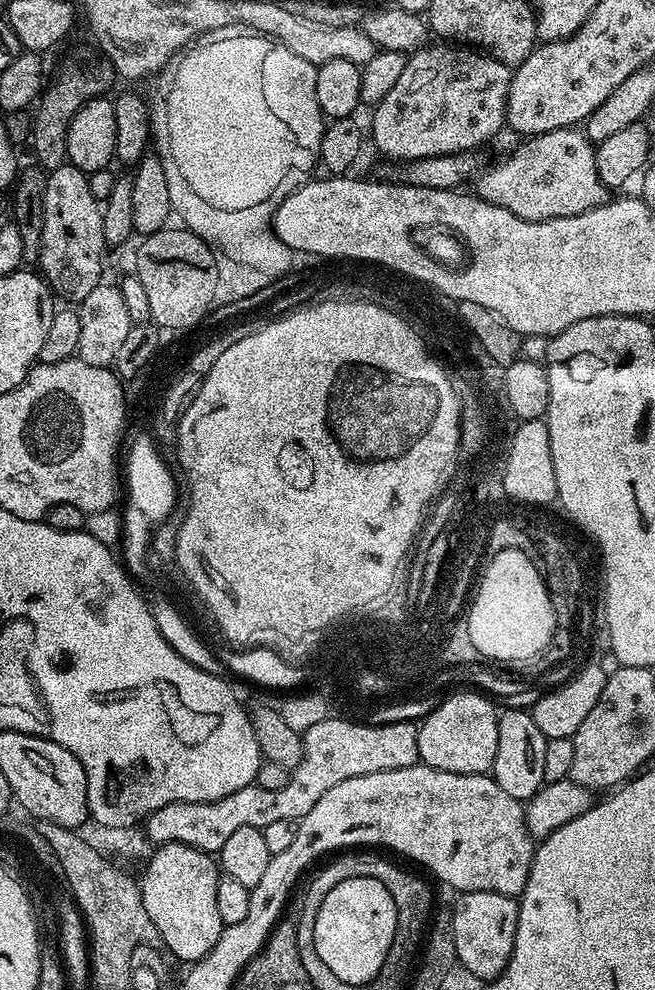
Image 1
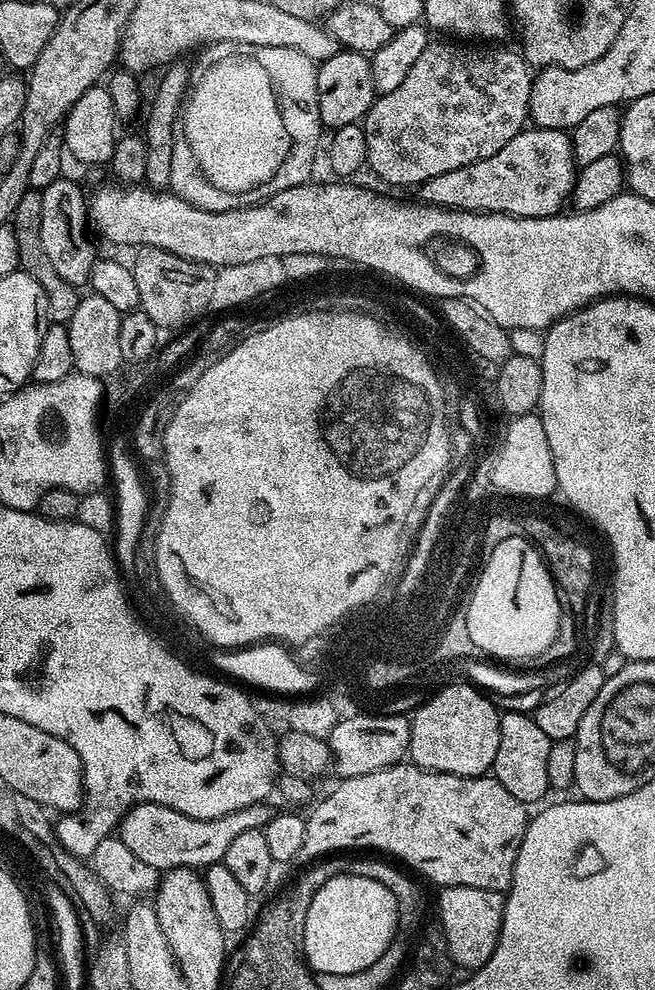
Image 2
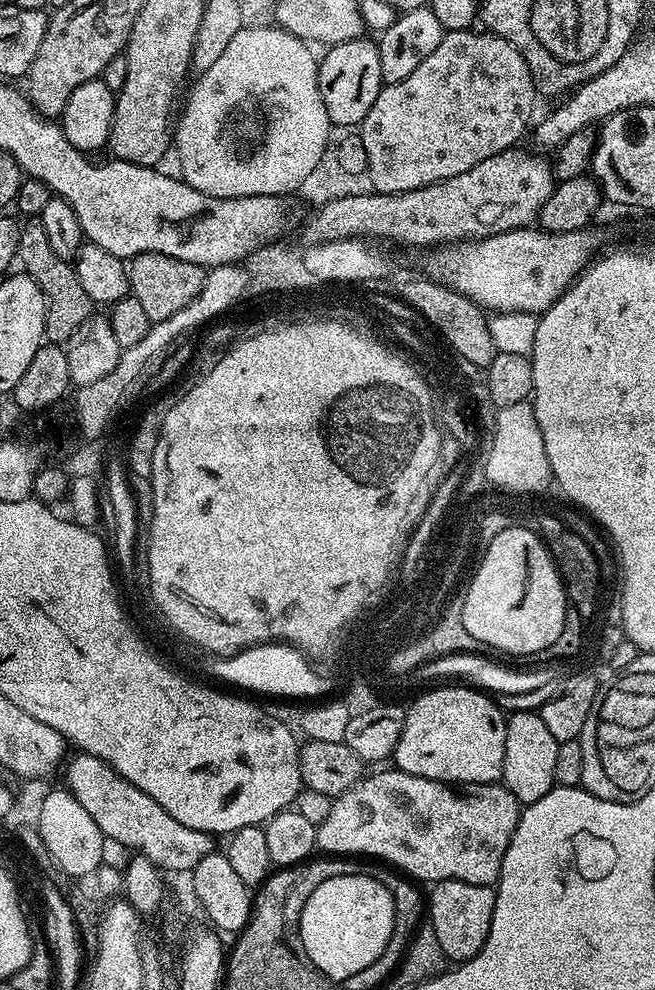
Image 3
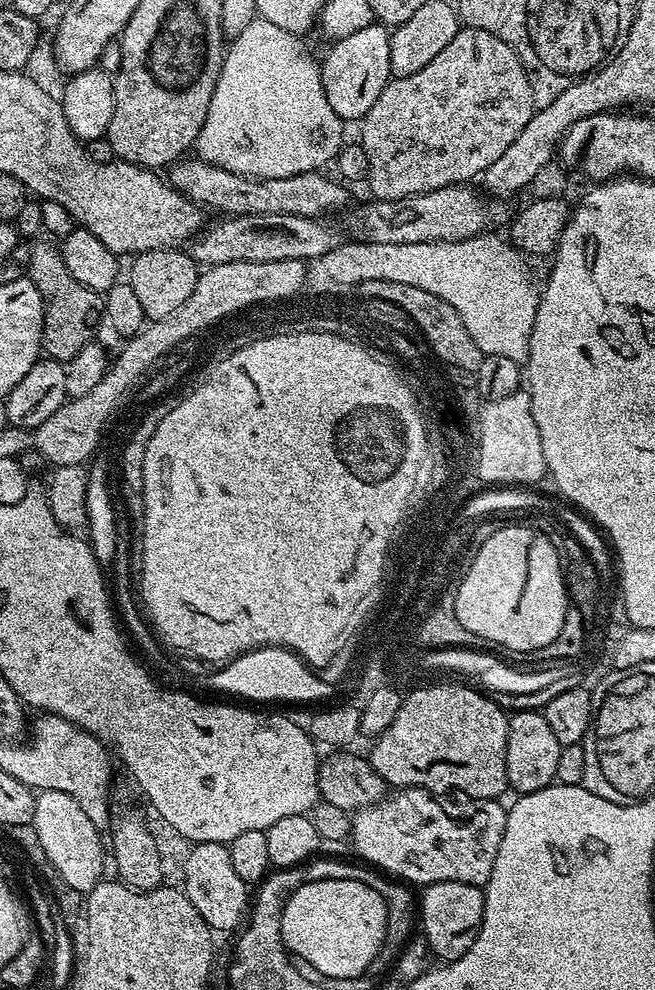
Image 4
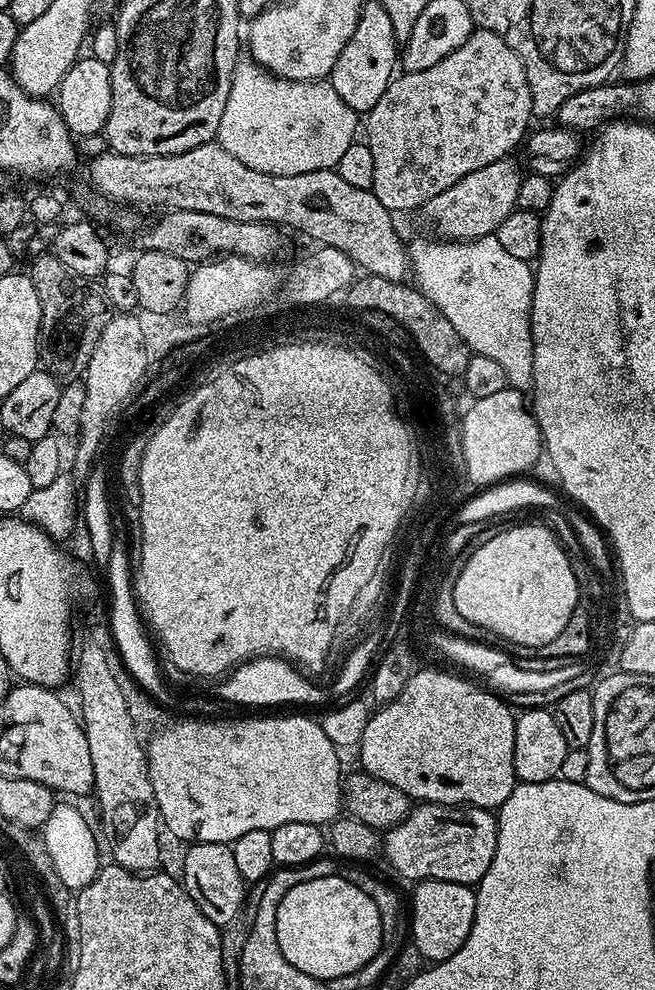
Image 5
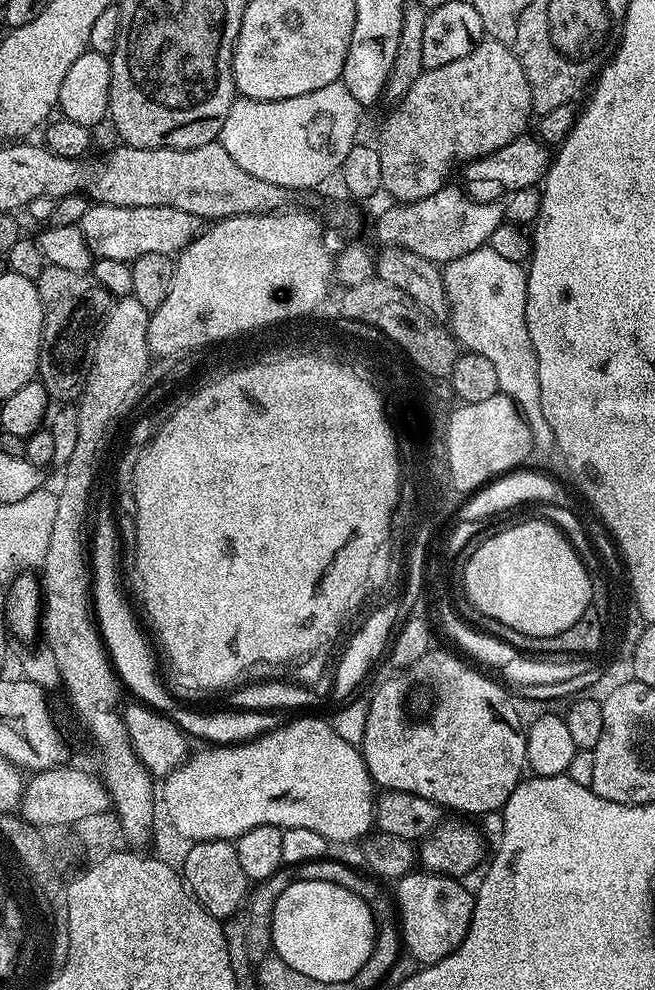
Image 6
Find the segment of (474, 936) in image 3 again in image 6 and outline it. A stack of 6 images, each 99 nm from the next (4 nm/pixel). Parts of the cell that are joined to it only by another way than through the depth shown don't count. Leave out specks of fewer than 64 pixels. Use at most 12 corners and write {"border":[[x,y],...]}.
{"border":[[455,876],[395,881],[398,932],[420,966],[466,938],[476,898]]}

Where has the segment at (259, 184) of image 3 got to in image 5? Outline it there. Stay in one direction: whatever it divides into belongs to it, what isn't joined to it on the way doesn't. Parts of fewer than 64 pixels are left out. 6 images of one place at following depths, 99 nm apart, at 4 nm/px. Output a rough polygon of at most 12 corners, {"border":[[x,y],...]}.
{"border":[[244,58],[216,140],[262,174],[335,169],[357,112]]}

